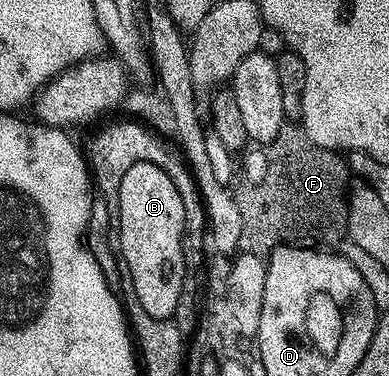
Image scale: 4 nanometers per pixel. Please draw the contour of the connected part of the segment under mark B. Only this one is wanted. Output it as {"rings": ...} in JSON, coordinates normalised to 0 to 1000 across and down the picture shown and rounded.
{"rings":[[[355,436],[355,447],[334,449],[324,479],[314,479],[314,652],[324,660],[319,702],[332,707],[342,750],[355,761],[355,779],[378,830],[396,840],[422,840],[447,819],[458,790],[460,758],[483,750],[483,715],[468,702],[468,670],[452,670],[458,652],[458,606],[468,606],[468,543],[458,543],[458,511],[447,511],[447,489],[406,457],[406,447],[386,447],[386,436]]]}

